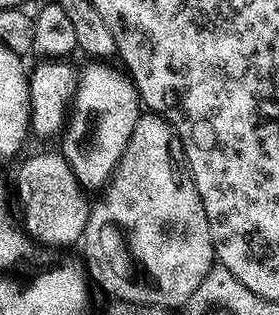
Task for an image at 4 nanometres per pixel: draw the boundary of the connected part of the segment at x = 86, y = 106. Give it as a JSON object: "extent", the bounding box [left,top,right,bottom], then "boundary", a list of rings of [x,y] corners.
{"extent":[66,61,142,185],"boundary":[[[92,61],[89,63],[92,64],[90,64],[89,67],[81,73],[81,75],[79,72],[78,78],[74,83],[74,90],[70,98],[70,114],[66,119],[66,135],[68,131],[69,137],[72,138],[76,143],[82,142],[83,139],[88,142],[88,148],[85,149],[84,155],[71,156],[71,164],[76,169],[82,169],[82,167],[85,167],[85,169],[88,170],[90,174],[92,174],[93,181],[96,182],[97,185],[100,185],[105,182],[106,177],[111,176],[112,171],[116,168],[116,162],[120,160],[120,158],[122,157],[122,153],[126,149],[126,145],[130,141],[130,133],[134,129],[134,125],[136,124],[136,122],[138,121],[138,117],[142,113],[142,100],[140,97],[140,92],[136,88],[136,84],[132,81],[131,78],[129,78],[127,74],[125,74],[123,70],[120,70],[121,72],[115,71],[115,69],[112,68],[110,64],[108,64],[108,61]]]}

